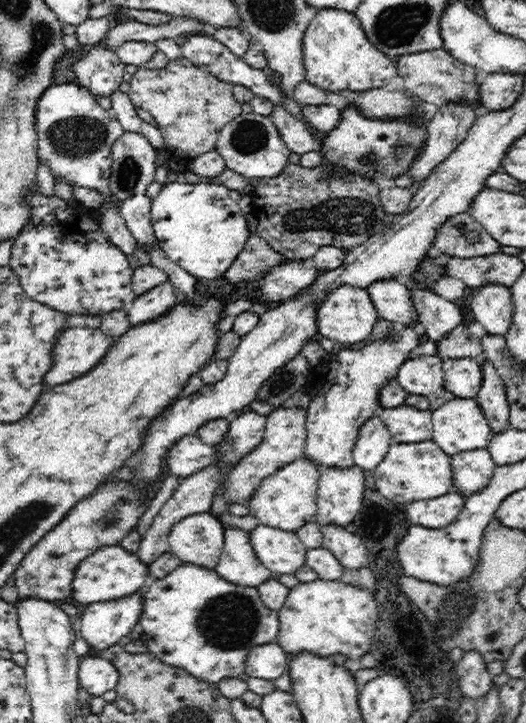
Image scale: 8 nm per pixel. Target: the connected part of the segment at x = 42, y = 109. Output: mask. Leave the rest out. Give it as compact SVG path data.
M54 84L39 98L36 107L36 124L38 140L38 162L44 161L53 177L63 178L71 186L84 186L97 190L105 200L112 197L109 189L109 178L113 165L112 148L116 140L124 134L123 126L117 121L113 111L103 108L98 98L86 88L77 84Z

